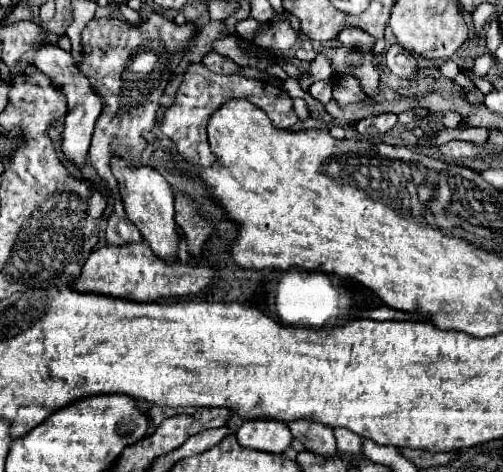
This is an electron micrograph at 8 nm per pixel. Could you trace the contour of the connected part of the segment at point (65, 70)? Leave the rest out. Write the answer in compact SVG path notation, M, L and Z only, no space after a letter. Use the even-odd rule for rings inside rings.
M47 44L43 48L37 50L35 54L35 62L33 62L45 76L51 76L51 82L55 82L55 86L59 88L59 92L63 92L63 96L67 98L67 116L65 116L65 126L63 126L63 134L61 134L61 150L65 154L65 158L69 158L77 170L83 170L85 160L89 156L89 146L91 146L91 134L93 134L93 126L97 116L101 114L101 100L97 98L97 94L93 92L89 80L77 70L71 54L63 52L59 46Z

